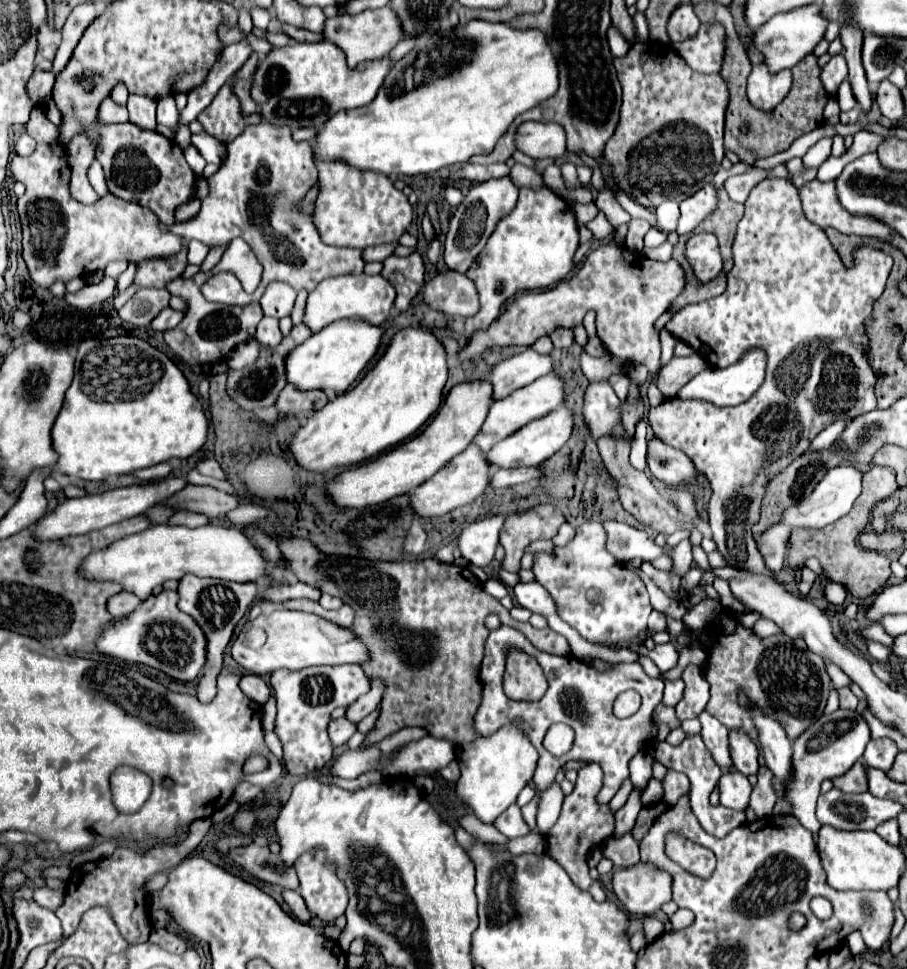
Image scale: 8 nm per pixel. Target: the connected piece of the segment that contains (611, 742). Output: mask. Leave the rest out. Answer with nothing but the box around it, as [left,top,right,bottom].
[474,626,662,830]

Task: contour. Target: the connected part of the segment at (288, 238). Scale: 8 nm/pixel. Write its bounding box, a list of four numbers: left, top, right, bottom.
[164,122,366,306]

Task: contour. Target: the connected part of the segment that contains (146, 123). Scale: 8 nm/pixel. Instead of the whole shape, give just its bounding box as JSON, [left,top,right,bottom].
[126,94,156,130]

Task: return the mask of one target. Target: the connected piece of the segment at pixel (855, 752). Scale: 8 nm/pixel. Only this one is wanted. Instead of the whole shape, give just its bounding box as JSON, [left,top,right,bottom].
[786,708,870,834]

